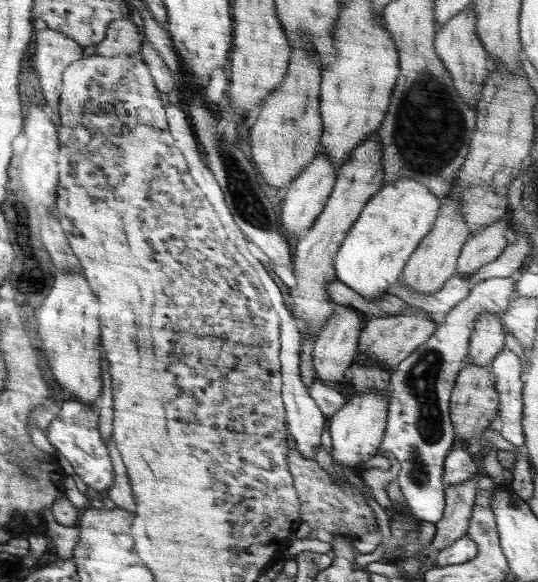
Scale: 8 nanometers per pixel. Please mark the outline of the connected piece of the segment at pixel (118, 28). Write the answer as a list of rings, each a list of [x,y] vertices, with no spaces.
[[[119,18],[108,24],[105,38],[95,45],[95,55],[116,57],[137,53],[143,36],[131,18]]]

